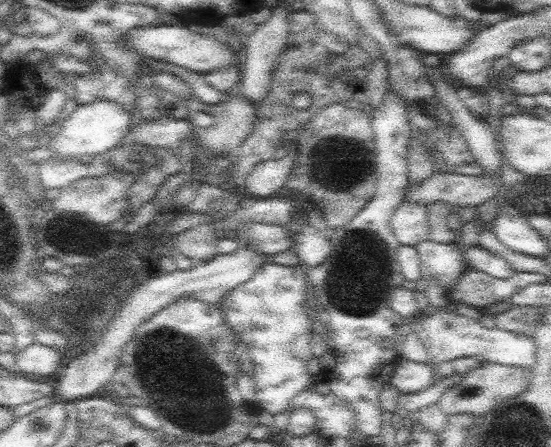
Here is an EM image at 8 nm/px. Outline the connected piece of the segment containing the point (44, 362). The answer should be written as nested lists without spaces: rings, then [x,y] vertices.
[[[36,342],[26,347],[24,351],[16,353],[16,364],[27,374],[57,377],[57,369],[63,356],[58,349]]]

